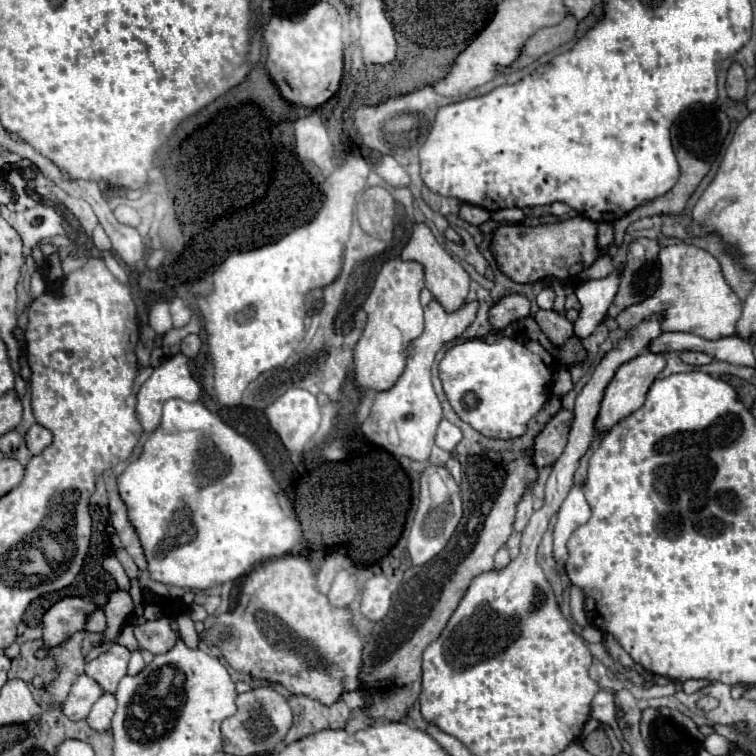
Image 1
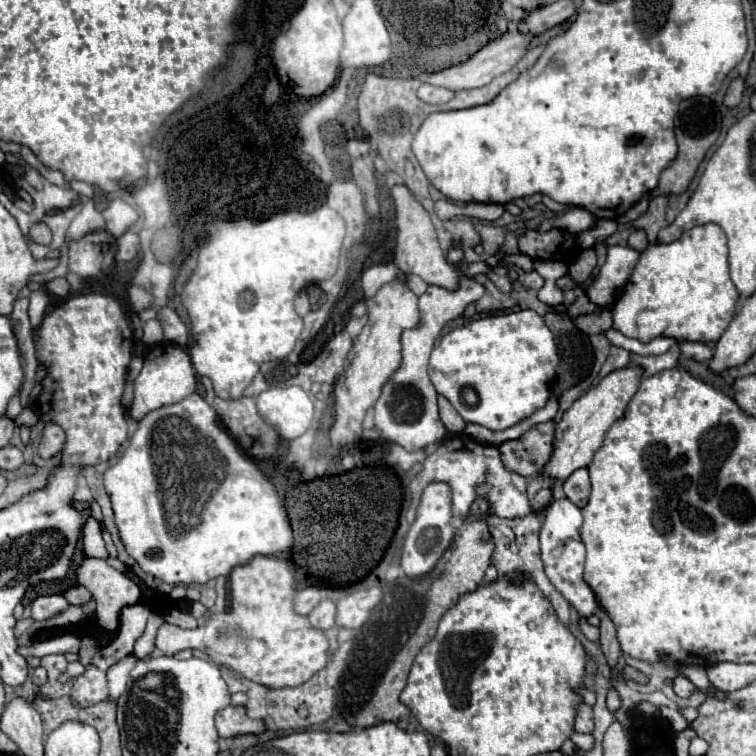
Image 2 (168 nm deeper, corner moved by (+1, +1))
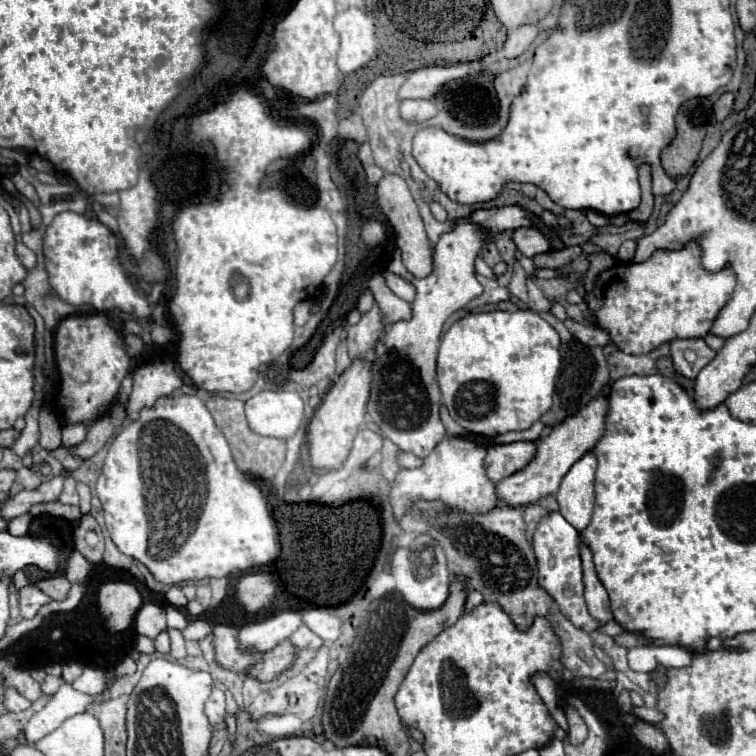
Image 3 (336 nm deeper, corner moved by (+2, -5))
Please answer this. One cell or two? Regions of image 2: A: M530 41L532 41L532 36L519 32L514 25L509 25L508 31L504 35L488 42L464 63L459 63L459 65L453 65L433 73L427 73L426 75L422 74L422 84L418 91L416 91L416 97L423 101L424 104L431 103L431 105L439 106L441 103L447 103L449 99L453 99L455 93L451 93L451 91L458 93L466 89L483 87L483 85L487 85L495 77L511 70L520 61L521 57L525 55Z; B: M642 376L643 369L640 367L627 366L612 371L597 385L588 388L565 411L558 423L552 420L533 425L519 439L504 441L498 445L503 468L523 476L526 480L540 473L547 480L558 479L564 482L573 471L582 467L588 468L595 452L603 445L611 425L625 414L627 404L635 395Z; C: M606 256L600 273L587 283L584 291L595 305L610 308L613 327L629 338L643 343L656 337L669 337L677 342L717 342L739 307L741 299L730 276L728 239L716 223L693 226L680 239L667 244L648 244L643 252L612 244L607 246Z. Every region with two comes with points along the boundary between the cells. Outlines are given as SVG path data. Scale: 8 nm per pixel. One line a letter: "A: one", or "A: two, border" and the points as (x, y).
A: two, border (422, 82), (425, 81), (451, 90)
B: two, border (556, 423), (552, 451), (540, 473)
C: two, border (641, 252), (630, 273), (630, 277), (615, 294), (609, 307)

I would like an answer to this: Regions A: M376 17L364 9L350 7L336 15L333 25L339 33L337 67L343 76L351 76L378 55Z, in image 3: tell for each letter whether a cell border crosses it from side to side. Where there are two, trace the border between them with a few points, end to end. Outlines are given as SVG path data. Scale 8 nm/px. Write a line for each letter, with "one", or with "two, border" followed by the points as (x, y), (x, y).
A: one

